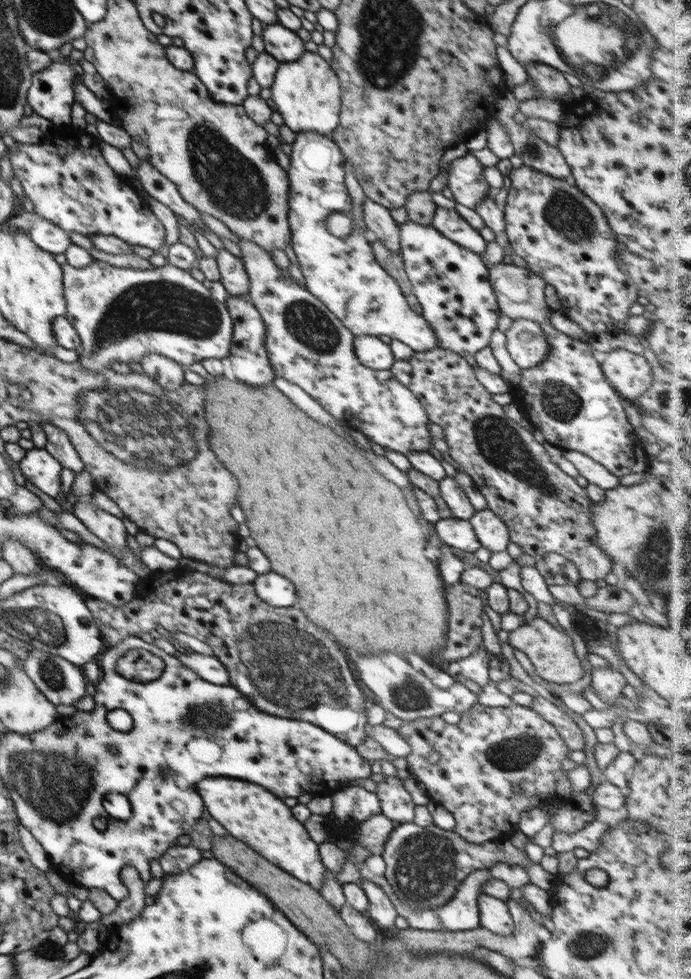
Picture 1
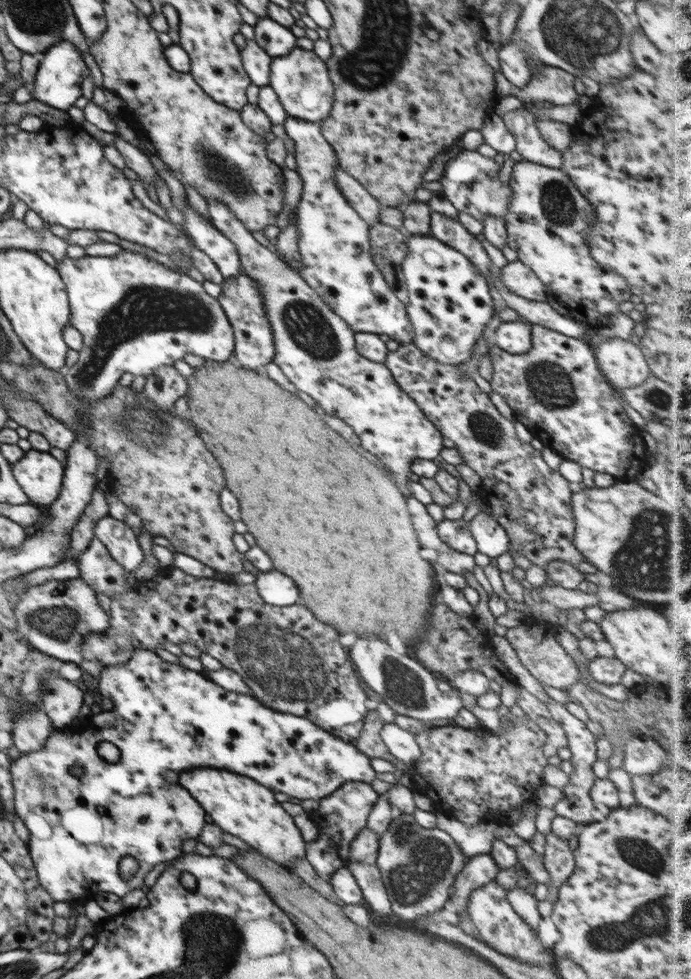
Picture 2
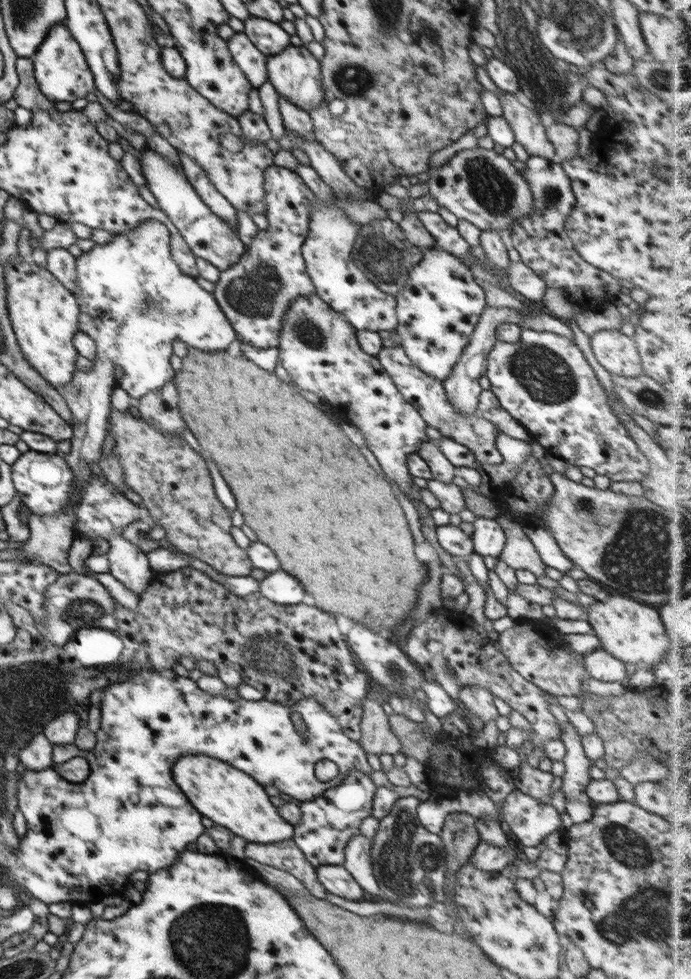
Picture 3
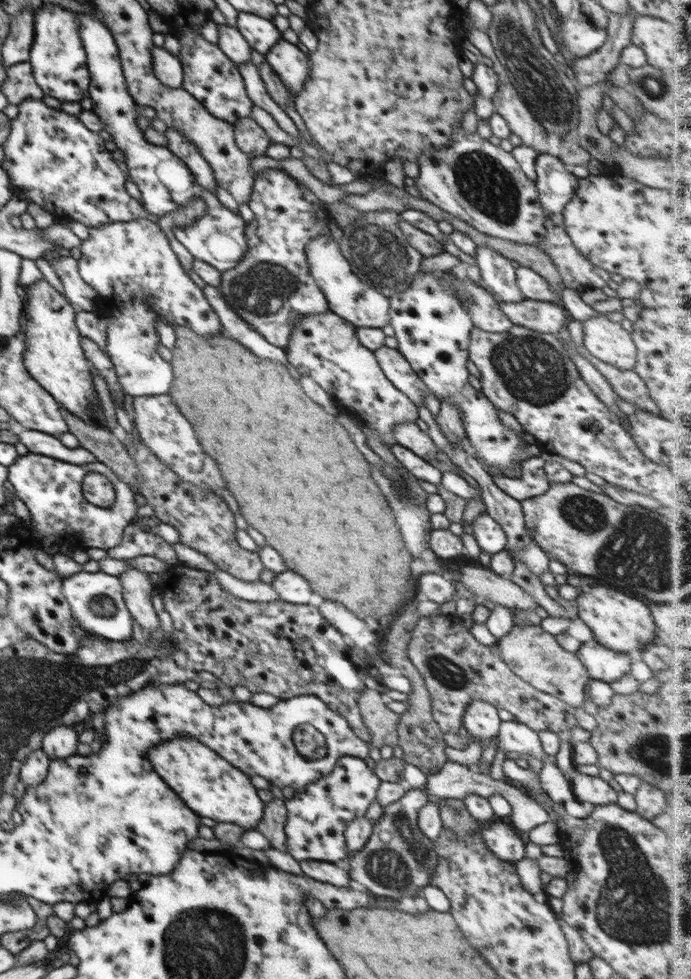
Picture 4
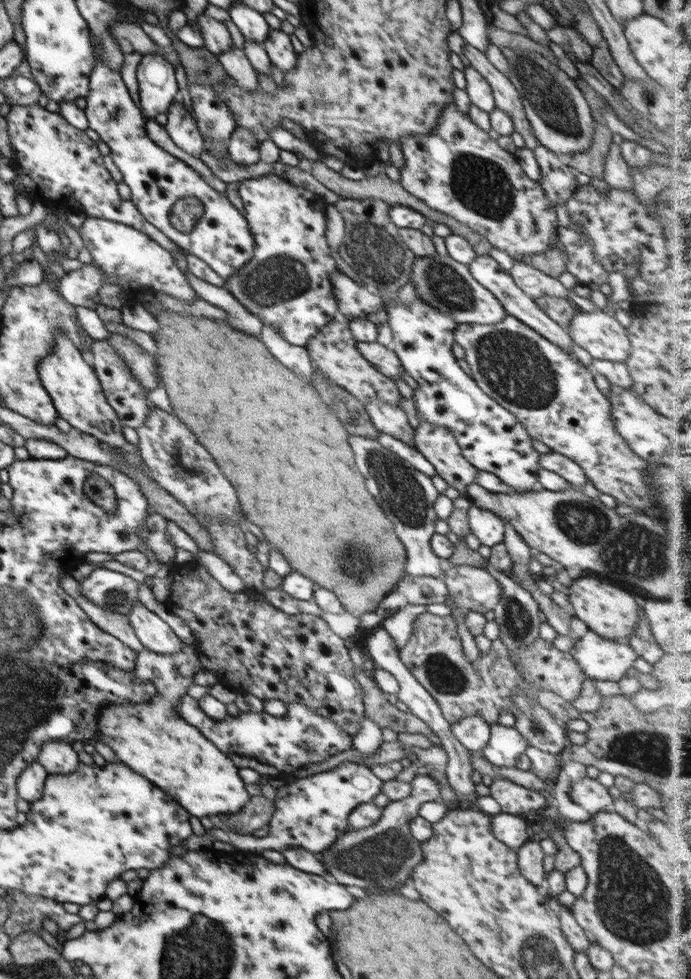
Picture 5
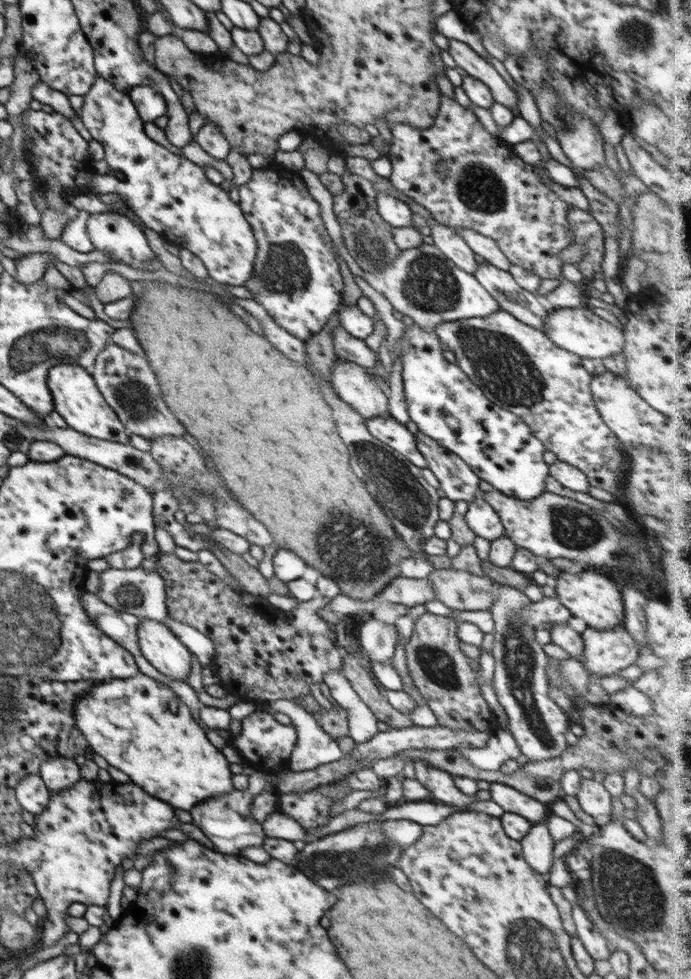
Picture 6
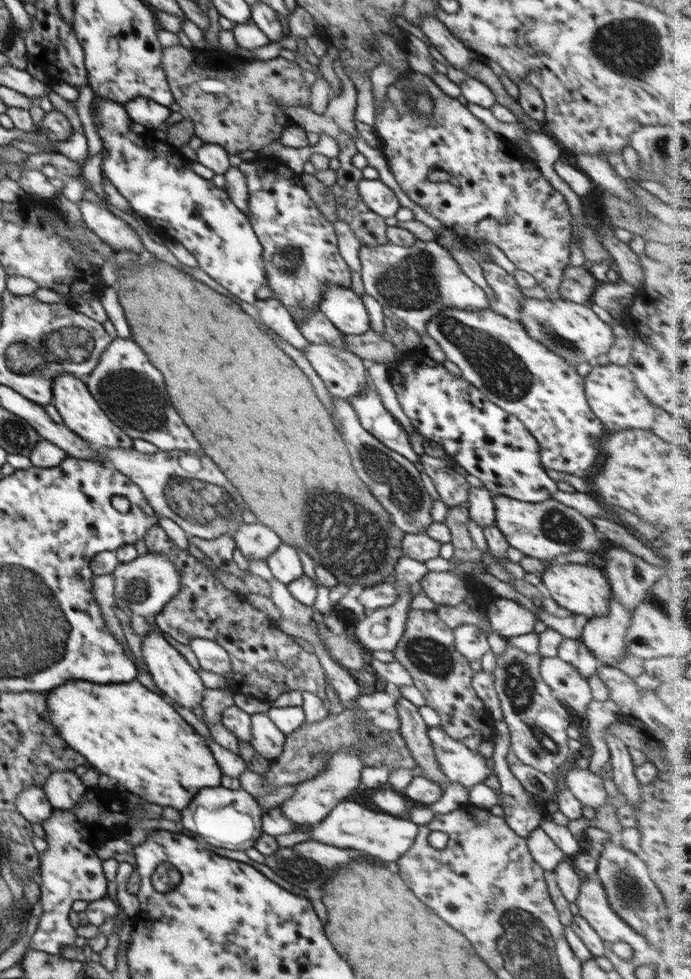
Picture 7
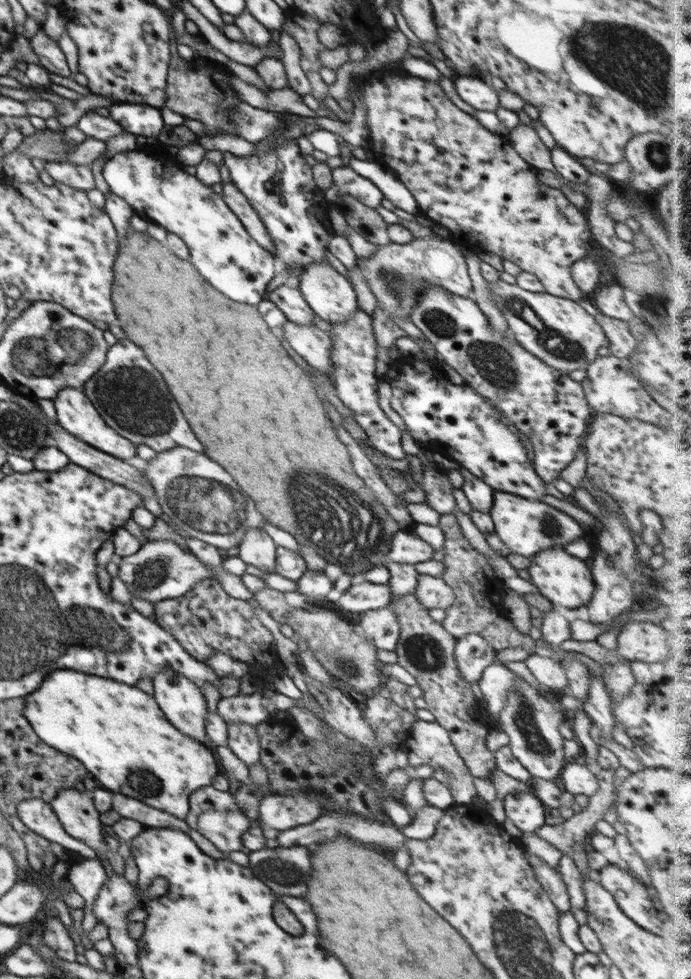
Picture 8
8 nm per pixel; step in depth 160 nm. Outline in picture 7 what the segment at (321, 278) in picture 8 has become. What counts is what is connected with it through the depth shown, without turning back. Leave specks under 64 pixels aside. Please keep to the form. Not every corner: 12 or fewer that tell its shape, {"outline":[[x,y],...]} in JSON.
{"outline":[[329,284],[319,309],[343,334],[371,330],[352,288]]}

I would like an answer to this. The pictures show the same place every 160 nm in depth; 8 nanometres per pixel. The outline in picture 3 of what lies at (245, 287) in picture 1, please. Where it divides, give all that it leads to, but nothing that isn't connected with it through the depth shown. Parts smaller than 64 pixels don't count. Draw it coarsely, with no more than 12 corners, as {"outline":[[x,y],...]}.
{"outline":[[141,151],[146,186],[195,257],[226,271],[244,255],[182,167]]}

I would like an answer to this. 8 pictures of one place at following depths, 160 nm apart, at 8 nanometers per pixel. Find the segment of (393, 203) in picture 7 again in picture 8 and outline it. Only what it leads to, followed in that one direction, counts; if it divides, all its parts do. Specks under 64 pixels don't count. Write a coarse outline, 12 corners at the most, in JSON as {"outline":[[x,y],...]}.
{"outline":[[352,168],[332,171],[324,199],[337,203],[352,196],[376,209],[382,192]]}

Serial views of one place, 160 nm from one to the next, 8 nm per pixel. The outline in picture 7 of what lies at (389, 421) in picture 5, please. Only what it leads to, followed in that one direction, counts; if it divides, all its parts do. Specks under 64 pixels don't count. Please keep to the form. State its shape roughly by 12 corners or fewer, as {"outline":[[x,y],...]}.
{"outline":[[309,342],[304,354],[332,398],[367,390],[367,363]]}

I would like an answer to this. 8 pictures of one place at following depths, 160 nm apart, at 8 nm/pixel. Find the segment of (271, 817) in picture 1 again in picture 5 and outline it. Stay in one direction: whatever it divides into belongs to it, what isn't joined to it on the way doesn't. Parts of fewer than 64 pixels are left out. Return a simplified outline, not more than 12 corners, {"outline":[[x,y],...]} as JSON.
{"outline":[[146,647],[150,700],[103,708],[95,740],[191,816],[233,815],[252,796],[232,759],[178,701],[196,649]]}

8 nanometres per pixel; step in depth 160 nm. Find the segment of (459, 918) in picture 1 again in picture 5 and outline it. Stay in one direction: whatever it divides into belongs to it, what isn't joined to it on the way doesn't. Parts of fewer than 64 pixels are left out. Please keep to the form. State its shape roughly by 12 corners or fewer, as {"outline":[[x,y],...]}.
{"outline":[[500,813],[491,818],[493,835],[518,851],[531,838],[533,820]]}

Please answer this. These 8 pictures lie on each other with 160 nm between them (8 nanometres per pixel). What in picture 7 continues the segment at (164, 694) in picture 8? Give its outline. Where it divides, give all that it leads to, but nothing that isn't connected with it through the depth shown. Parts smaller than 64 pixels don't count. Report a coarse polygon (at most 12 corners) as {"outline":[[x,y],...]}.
{"outline":[[163,636],[142,640],[156,686],[192,710],[206,690],[188,660]]}

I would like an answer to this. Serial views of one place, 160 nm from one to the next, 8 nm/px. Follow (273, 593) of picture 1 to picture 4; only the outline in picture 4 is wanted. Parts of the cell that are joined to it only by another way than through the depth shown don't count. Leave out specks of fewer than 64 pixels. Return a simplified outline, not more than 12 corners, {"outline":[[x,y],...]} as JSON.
{"outline":[[292,570],[278,573],[271,585],[289,604],[309,605],[310,584]]}

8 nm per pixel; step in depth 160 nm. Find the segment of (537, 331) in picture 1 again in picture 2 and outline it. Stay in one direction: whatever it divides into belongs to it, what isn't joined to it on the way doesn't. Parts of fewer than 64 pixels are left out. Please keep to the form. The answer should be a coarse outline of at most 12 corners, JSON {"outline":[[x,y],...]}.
{"outline":[[523,319],[501,323],[495,346],[512,354],[528,352],[531,327]]}

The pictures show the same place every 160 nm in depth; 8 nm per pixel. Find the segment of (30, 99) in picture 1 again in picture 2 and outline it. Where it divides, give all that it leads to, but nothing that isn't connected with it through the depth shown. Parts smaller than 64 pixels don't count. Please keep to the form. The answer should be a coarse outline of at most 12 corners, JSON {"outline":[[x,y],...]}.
{"outline":[[61,40],[40,54],[31,96],[67,111],[90,75]]}

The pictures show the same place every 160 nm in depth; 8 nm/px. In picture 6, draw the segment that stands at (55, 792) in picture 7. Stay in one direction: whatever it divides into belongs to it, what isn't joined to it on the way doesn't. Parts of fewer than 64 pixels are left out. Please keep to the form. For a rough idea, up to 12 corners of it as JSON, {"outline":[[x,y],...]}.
{"outline":[[74,759],[43,760],[39,775],[50,792],[81,779]]}

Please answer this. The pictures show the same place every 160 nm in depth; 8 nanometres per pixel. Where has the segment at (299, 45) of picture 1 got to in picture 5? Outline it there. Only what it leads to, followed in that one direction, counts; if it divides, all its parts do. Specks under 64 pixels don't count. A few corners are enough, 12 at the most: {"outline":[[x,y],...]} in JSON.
{"outline":[[235,2],[228,10],[245,40],[263,44],[270,27],[261,12]]}

